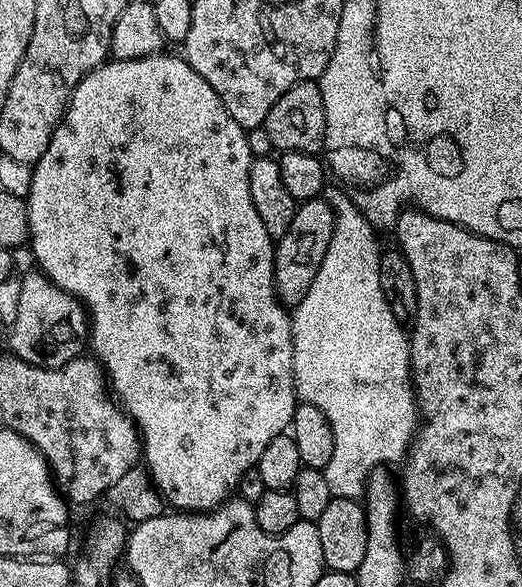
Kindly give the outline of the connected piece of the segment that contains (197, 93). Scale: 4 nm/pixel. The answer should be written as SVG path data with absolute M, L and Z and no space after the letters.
M166 55L107 62L78 83L58 129L48 142L48 150L32 168L30 192L24 198L30 223L28 248L34 251L51 284L82 301L88 313L88 348L105 372L125 414L140 429L144 467L165 503L174 510L214 510L233 493L230 491L237 486L238 479L257 465L268 442L283 435L294 419L294 330L291 313L280 303L274 287L276 244L252 198L252 149L247 129L231 118L216 90L192 70L185 58Z

